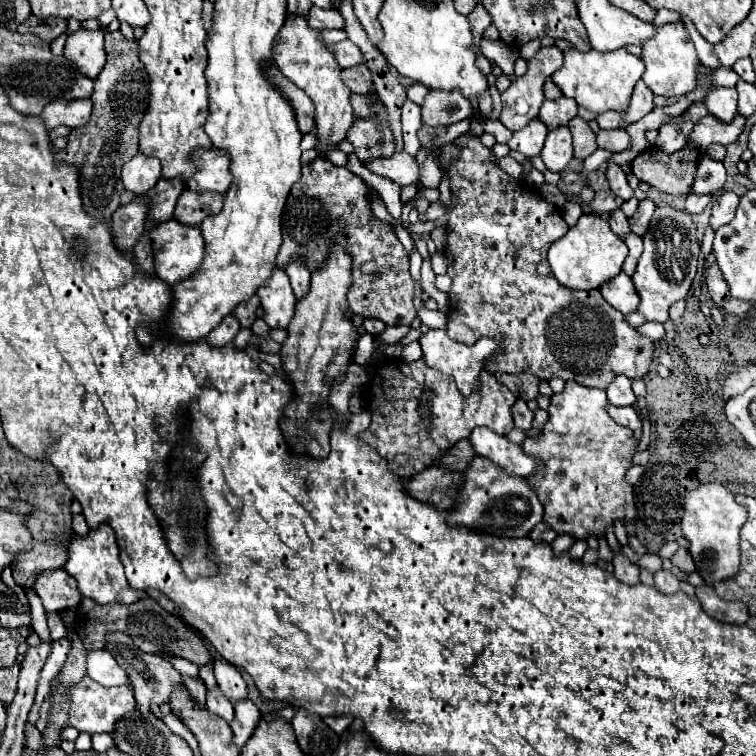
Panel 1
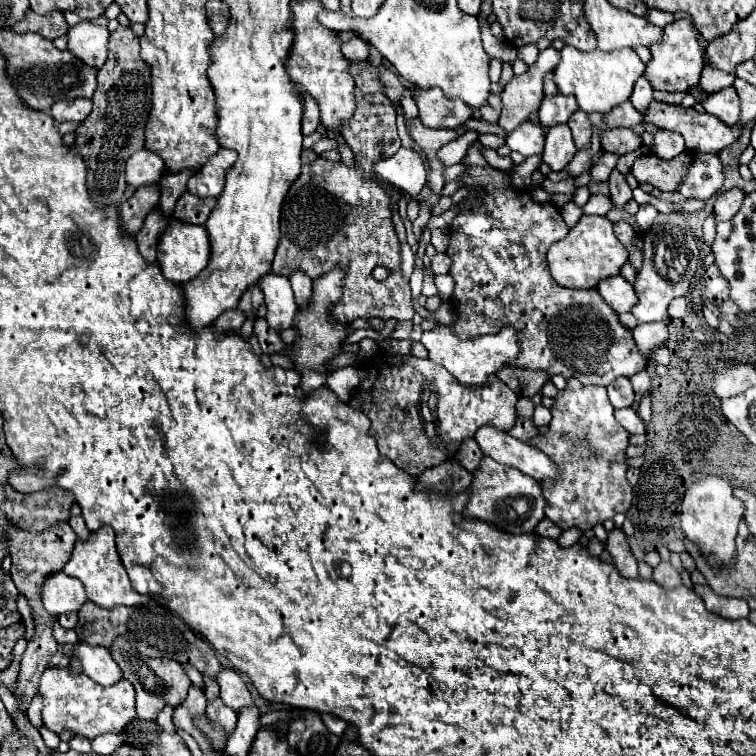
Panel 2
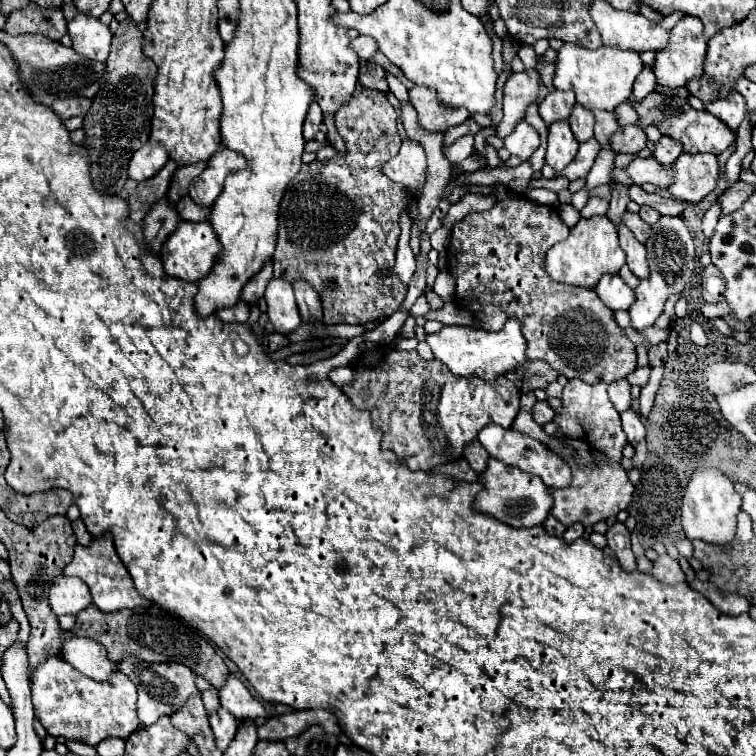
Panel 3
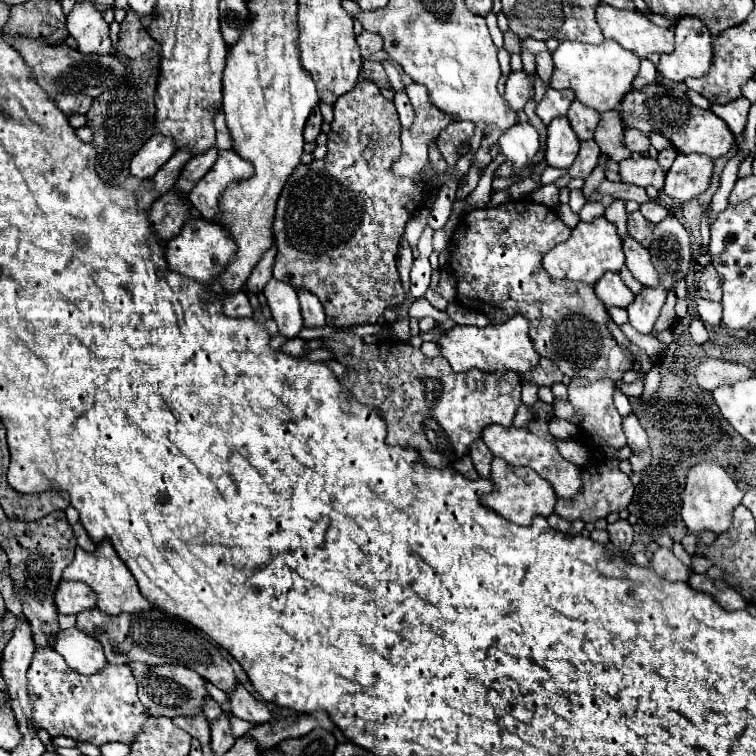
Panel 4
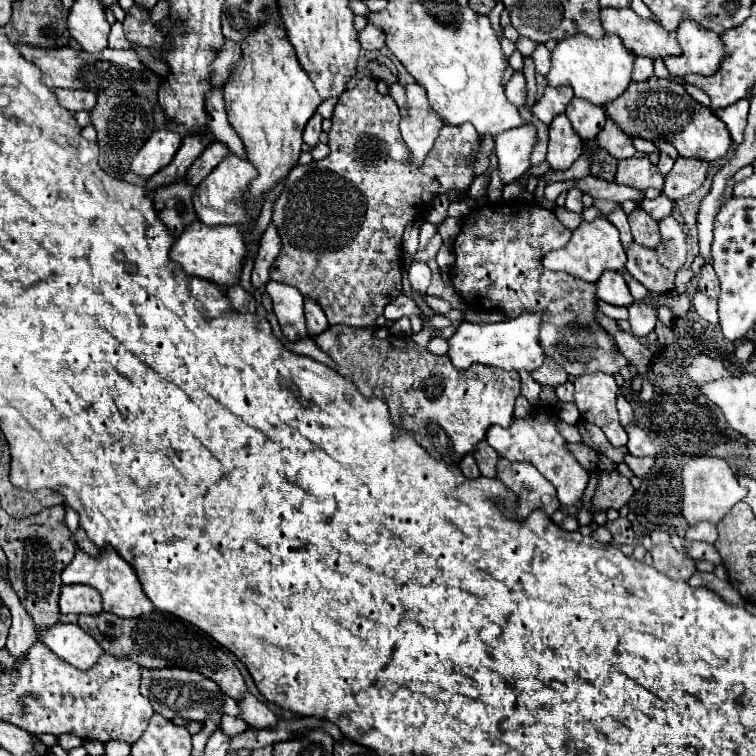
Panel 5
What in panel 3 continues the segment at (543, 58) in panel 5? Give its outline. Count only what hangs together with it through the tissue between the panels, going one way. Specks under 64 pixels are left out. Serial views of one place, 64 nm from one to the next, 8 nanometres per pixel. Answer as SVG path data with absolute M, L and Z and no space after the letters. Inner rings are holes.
M538 62L538 68L540 68L540 76L542 76L542 82L544 82L544 86L546 86L548 90L554 90L554 86L552 86L554 64L544 64L544 66L542 66L542 62Z

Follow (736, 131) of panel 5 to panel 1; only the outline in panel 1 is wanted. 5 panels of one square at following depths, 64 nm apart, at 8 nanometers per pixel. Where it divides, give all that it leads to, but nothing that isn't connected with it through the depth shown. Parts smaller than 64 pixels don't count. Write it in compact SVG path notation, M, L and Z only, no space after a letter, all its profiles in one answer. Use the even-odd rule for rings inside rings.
M712 88L708 98L704 98L704 104L708 100L708 112L716 116L718 120L730 122L736 116L736 88Z

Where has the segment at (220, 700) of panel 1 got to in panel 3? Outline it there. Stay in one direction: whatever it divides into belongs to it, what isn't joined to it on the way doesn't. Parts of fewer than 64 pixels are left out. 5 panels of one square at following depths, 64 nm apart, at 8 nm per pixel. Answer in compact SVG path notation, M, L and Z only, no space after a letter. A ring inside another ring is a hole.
M218 708L218 710L212 710L208 714L210 718L210 726L212 726L212 732L216 736L216 744L220 750L226 750L228 744L232 742L232 736L236 734L238 730L238 720L232 716L232 712L228 712L226 708Z

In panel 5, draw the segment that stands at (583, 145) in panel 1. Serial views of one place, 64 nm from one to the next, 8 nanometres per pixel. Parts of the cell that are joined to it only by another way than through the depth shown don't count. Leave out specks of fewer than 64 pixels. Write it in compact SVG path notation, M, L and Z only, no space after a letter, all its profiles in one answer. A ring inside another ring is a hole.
M572 98L566 108L566 116L582 140L594 140L606 122L606 112L602 108L596 108L580 98Z

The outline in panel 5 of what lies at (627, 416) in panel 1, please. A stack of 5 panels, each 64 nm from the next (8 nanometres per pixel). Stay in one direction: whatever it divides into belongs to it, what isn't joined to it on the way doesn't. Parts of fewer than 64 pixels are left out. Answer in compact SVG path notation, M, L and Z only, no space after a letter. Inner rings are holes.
M634 422L626 428L628 432L628 450L632 456L650 456L656 458L656 448L652 446L650 438L646 436L646 432L642 428L638 428Z

